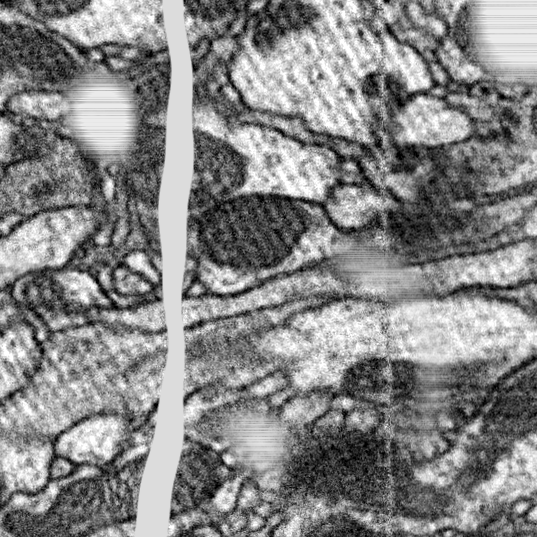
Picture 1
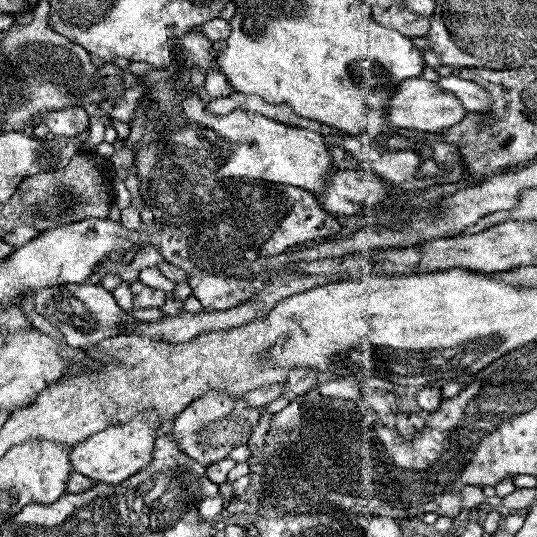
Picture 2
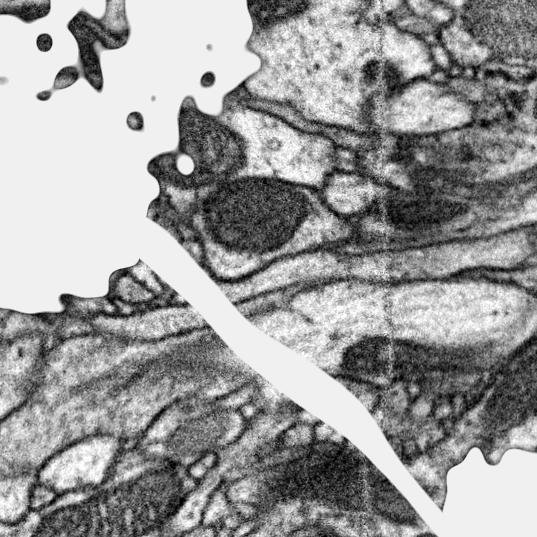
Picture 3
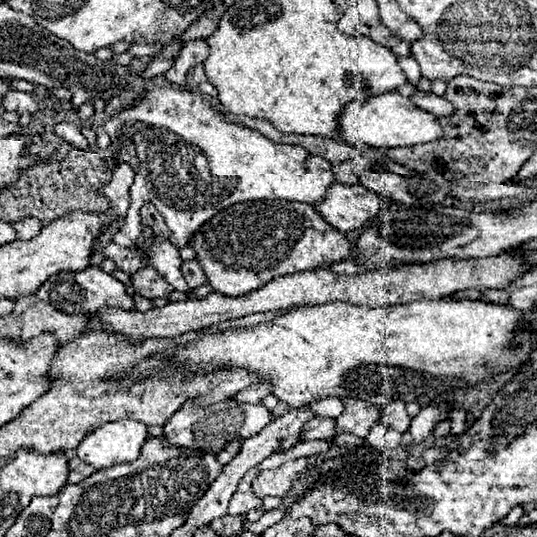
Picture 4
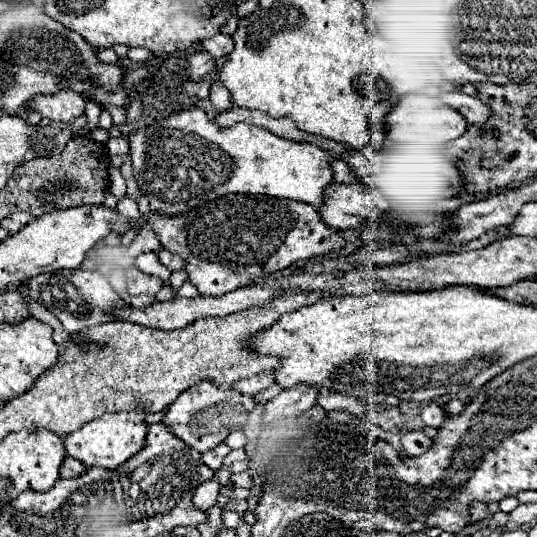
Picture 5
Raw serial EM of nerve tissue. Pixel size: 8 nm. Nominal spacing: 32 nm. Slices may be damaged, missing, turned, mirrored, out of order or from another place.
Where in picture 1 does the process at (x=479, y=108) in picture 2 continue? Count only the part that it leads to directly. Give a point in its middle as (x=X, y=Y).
(x=480, y=111)

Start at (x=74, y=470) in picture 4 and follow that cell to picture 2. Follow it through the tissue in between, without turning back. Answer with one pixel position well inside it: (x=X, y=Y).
(x=78, y=484)

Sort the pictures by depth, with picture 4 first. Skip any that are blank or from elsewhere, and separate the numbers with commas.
4, 3, 1, 5, 2

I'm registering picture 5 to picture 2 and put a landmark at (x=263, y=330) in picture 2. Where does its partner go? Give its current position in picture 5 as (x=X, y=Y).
(x=259, y=316)

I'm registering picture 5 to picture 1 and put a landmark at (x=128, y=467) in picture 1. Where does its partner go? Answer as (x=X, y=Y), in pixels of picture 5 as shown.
(x=141, y=467)

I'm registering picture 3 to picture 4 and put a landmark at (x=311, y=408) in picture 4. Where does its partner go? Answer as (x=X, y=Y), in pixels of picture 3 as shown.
(x=287, y=418)

